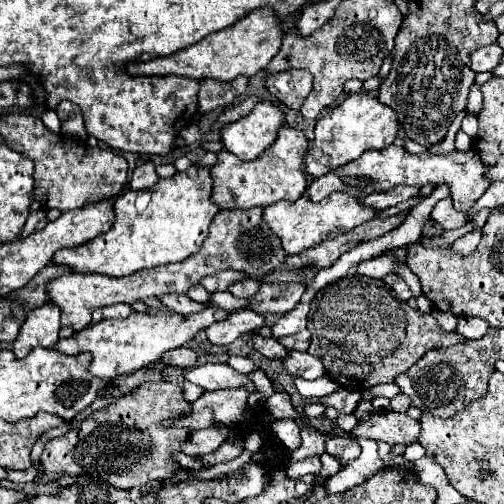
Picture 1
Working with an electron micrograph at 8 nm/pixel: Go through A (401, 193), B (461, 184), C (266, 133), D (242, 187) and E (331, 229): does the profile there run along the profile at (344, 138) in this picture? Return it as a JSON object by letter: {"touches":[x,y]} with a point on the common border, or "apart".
{"A":"apart","B":{"touches":[353,160]},"C":"apart","D":{"touches":[303,160]},"E":"apart"}

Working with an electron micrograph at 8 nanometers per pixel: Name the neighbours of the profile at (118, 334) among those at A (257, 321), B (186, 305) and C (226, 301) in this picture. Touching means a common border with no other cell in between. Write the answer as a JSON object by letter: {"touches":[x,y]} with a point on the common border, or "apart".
{"A":{"touches":[217,321]},"B":{"touches":[192,313]},"C":{"touches":[219,307]}}

